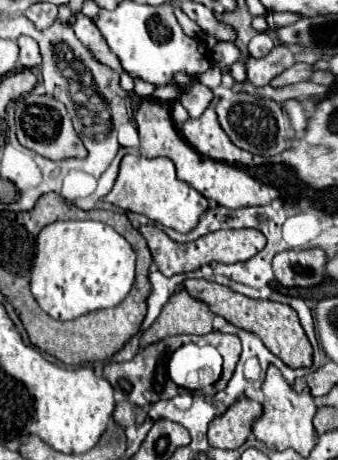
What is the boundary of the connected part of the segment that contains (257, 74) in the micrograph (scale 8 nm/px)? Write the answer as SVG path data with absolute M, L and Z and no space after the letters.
M278 45L274 47L266 57L260 59L246 59L246 75L248 75L248 83L252 83L254 87L264 87L268 85L276 75L280 75L284 69L292 67L294 55L290 53L290 49L286 45Z

